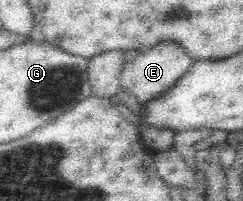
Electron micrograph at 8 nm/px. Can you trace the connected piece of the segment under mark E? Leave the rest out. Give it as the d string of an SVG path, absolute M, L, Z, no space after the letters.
M164 42L147 52L139 53L134 60L125 62L120 74L121 91L134 95L138 103L148 105L156 97L168 91L192 67L193 60L176 44Z

